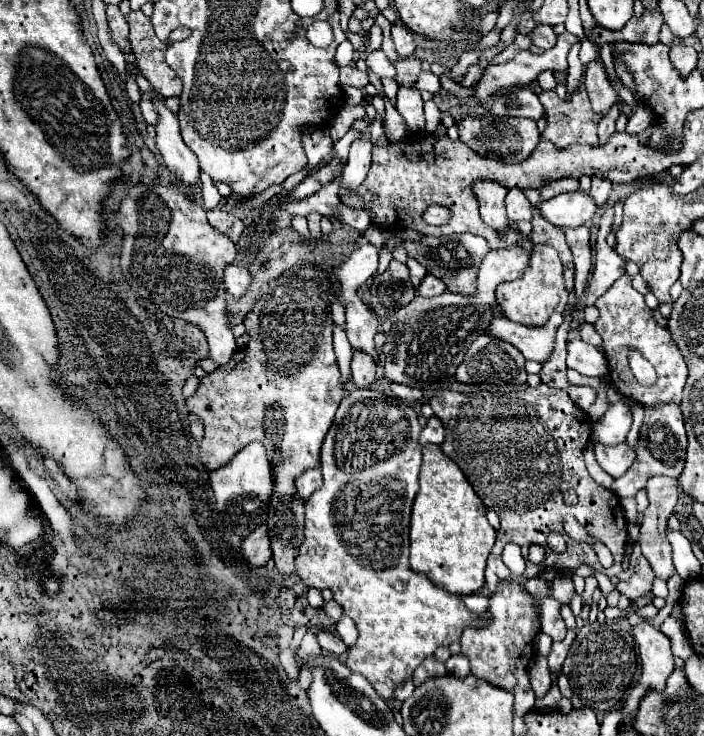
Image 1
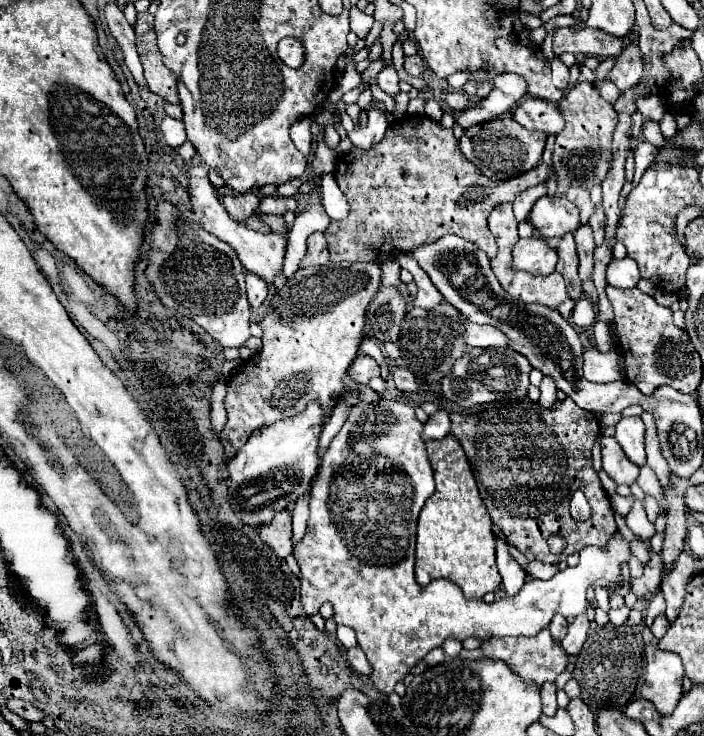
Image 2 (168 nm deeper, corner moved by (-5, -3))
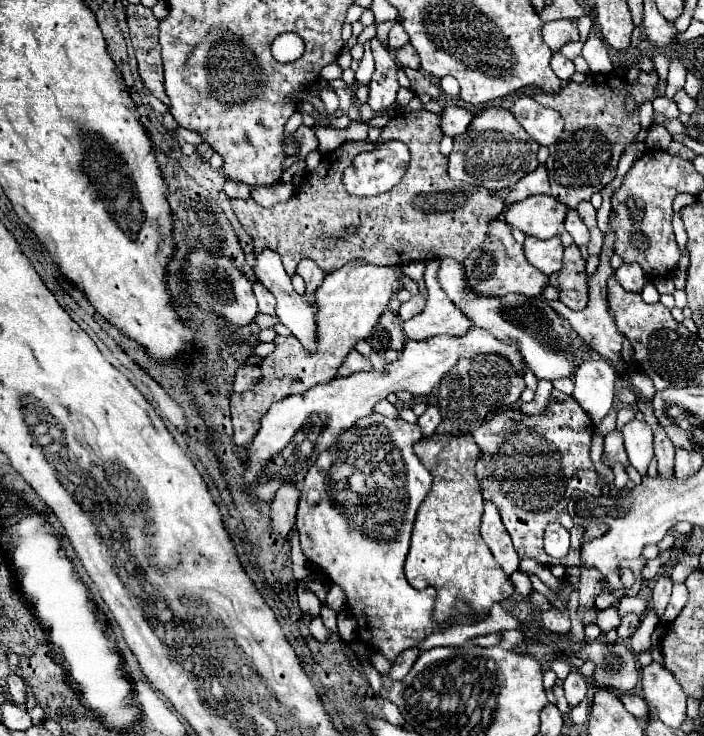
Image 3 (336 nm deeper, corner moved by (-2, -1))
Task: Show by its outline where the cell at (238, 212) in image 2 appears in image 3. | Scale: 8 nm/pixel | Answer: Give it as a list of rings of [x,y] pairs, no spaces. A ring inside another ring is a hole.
[[[226,180],[224,182],[224,192],[228,198],[248,198],[250,196],[250,188],[236,182],[236,180]]]

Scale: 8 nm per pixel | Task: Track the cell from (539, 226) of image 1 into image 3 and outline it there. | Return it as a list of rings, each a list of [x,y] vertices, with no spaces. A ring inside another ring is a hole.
[[[578,246],[564,250],[564,270],[550,276],[550,284],[560,292],[560,302],[572,310],[584,310],[588,302],[588,278],[586,260],[582,258]]]

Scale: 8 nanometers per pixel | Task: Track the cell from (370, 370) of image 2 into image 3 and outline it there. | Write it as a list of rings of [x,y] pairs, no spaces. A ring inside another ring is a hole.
[[[350,350],[346,360],[342,362],[342,366],[338,368],[338,376],[350,376],[350,374],[362,372],[362,370],[372,370],[372,362],[368,358],[364,358],[362,354],[358,354],[356,350]]]

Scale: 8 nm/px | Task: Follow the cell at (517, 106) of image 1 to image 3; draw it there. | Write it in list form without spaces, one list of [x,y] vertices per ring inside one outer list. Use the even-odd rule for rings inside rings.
[[[522,96],[520,100],[516,100],[510,112],[530,134],[530,138],[540,142],[542,146],[550,146],[552,142],[556,142],[560,130],[564,128],[564,118],[560,118],[560,114],[556,114],[554,110],[538,104],[532,96]]]

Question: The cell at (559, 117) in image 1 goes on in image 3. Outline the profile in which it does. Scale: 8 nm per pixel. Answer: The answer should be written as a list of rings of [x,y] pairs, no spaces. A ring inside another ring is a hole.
[[[610,72],[610,74],[586,74],[586,80],[576,84],[576,82],[568,82],[566,86],[562,86],[558,92],[554,94],[534,94],[534,100],[540,104],[546,104],[548,108],[556,110],[562,114],[562,118],[566,120],[566,126],[560,134],[560,138],[550,146],[550,156],[546,160],[546,168],[548,168],[548,176],[550,176],[550,186],[552,186],[552,196],[562,202],[566,208],[576,208],[580,202],[590,200],[590,196],[594,192],[600,192],[606,184],[610,184],[616,176],[616,164],[618,158],[622,156],[624,148],[636,140],[636,134],[642,130],[640,126],[640,116],[638,110],[644,102],[652,102],[658,94],[656,94],[656,84],[658,84],[658,76],[656,74],[640,74],[636,78],[634,84],[628,84],[624,76]],[[626,98],[642,98],[642,104],[638,104],[634,110],[626,108]]]

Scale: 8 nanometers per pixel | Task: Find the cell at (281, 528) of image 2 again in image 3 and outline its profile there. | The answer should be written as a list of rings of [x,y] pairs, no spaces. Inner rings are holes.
[[[286,482],[284,486],[280,486],[280,490],[276,492],[272,500],[272,530],[274,532],[286,536],[292,530],[292,526],[296,524],[298,498],[300,498],[300,492],[296,484]]]

